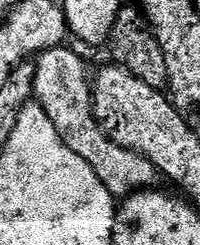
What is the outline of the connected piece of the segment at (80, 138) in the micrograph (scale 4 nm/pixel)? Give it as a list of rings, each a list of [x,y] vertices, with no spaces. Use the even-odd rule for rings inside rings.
[[[62,45],[41,53],[36,60],[34,100],[40,104],[60,139],[73,153],[82,157],[94,169],[96,176],[115,199],[121,199],[138,190],[152,188],[159,179],[156,166],[138,151],[117,146],[101,132],[93,114],[93,77],[82,57]]]

